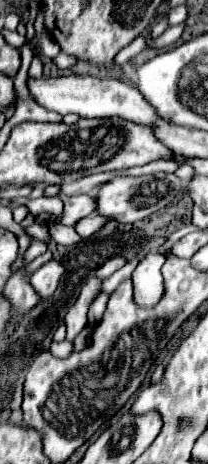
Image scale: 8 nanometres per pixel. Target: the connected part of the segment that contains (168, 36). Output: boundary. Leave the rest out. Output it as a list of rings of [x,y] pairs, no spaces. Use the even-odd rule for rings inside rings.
[[[186,22],[177,26],[169,26],[163,34],[156,40],[152,40],[150,45],[152,48],[164,48],[175,44],[182,35],[186,26]]]

